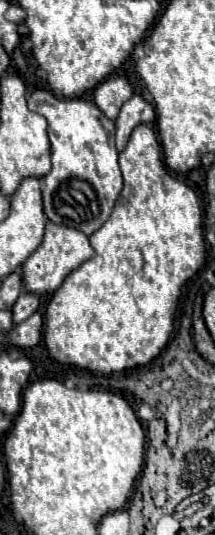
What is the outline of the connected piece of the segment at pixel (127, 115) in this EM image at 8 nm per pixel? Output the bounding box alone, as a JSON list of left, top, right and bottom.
[115,96,155,150]

